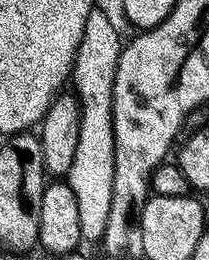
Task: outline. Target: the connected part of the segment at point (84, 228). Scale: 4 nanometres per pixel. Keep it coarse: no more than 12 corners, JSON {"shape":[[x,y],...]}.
{"shape":[[119,25],[82,28],[71,89],[78,148],[66,179],[99,243],[114,196]]}

